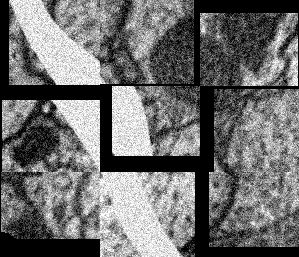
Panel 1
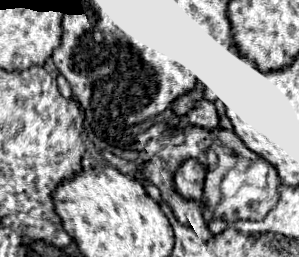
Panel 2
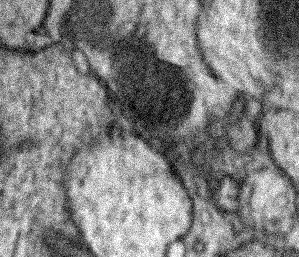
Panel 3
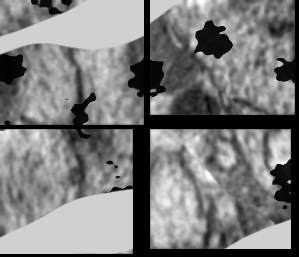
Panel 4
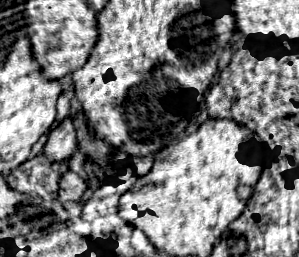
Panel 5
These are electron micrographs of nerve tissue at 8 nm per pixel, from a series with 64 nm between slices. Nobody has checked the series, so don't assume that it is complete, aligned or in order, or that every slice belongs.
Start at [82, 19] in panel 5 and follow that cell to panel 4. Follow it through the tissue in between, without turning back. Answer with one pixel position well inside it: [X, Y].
[47, 89]

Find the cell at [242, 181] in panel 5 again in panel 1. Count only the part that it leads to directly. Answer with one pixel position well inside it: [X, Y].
[163, 197]

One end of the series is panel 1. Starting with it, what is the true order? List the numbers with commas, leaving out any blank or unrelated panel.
1, 2, 3, 4, 5

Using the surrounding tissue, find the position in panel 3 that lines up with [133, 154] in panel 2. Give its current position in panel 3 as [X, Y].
[164, 130]

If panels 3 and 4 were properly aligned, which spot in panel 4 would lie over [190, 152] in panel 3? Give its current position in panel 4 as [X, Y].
[263, 198]

